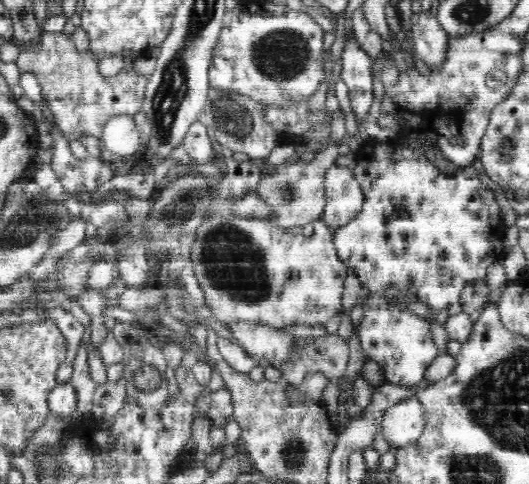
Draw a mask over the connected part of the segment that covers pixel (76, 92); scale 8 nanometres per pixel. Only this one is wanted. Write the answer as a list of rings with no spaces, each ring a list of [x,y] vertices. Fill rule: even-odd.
[[[41,30],[39,42],[35,46],[21,48],[17,56],[16,65],[20,73],[32,72],[38,78],[40,91],[44,100],[49,103],[50,110],[58,123],[57,129],[61,130],[66,138],[69,135],[83,134],[83,136],[94,136],[100,138],[104,125],[108,123],[114,115],[136,116],[141,111],[143,105],[146,83],[149,79],[140,76],[136,70],[120,70],[116,75],[104,78],[98,69],[98,61],[102,57],[96,56],[92,50],[80,52],[76,48],[72,36],[62,32],[46,32]]]

